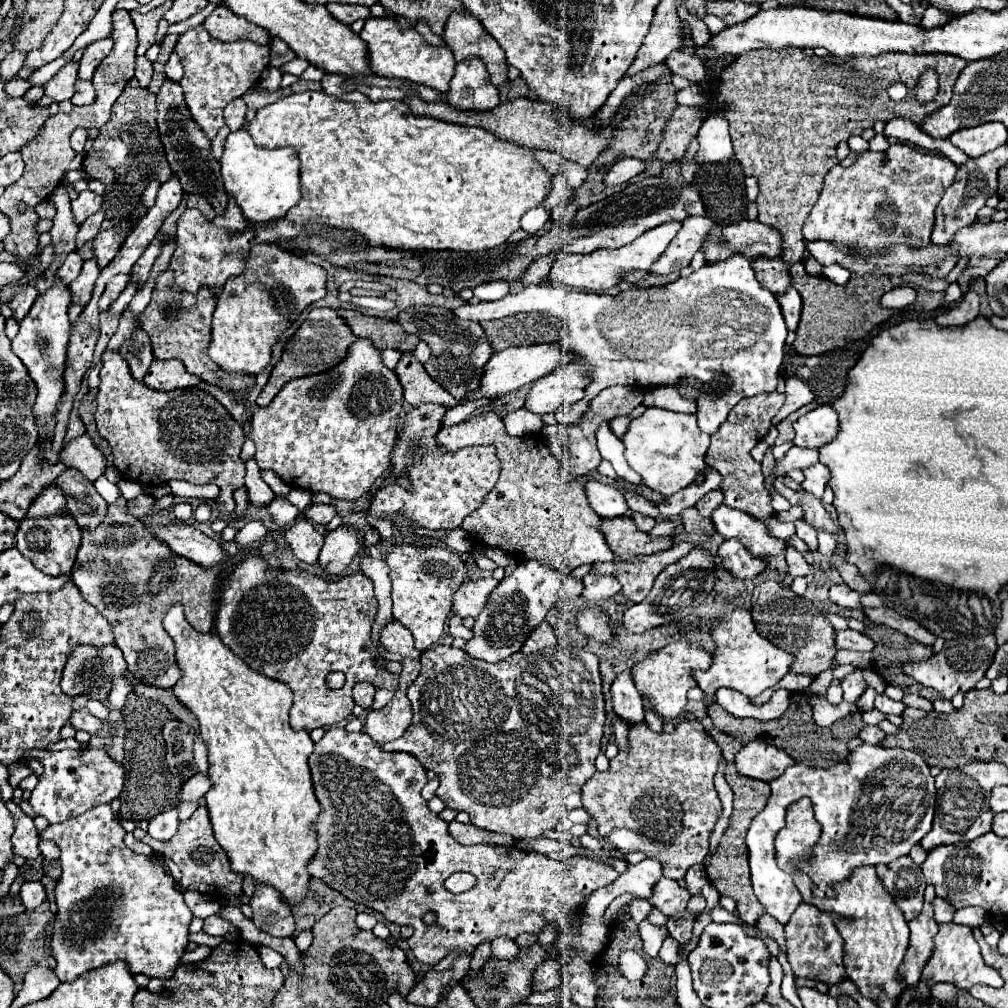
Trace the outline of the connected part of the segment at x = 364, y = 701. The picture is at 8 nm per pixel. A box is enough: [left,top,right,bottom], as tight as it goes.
[353,683,375,709]

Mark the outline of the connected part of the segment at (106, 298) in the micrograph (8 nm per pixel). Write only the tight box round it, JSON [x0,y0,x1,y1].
[99,275,129,313]

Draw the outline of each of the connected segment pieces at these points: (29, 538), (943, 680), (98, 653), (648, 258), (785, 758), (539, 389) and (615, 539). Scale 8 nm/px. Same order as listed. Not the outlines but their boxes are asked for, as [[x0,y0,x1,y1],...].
[[15,515,81,575],[903,635,997,699],[61,645,127,701],[549,221,681,291],[735,741,795,781],[525,361,585,415],[603,515,673,559]]

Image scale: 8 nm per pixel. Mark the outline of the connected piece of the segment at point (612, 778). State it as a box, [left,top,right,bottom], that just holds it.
[581,719,723,881]

